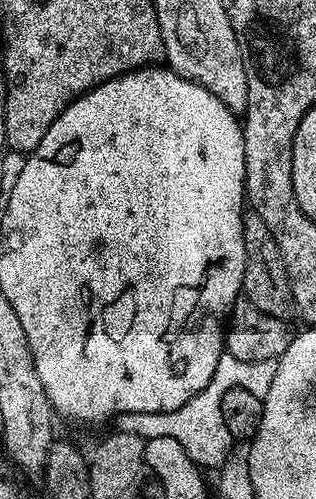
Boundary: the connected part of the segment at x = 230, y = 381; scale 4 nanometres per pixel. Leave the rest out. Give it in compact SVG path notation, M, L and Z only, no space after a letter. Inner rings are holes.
M224 351L221 359L217 359L217 371L213 371L213 379L209 379L207 386L193 395L189 403L168 413L122 413L120 417L114 418L113 425L118 432L141 435L146 442L153 439L177 439L177 443L181 443L196 466L203 468L204 465L211 471L217 471L225 463L225 455L229 455L233 444L229 427L225 427L225 419L221 419L221 403L225 399L225 391L244 389L249 391L249 395L263 398L269 395L274 374L273 361L242 361Z

